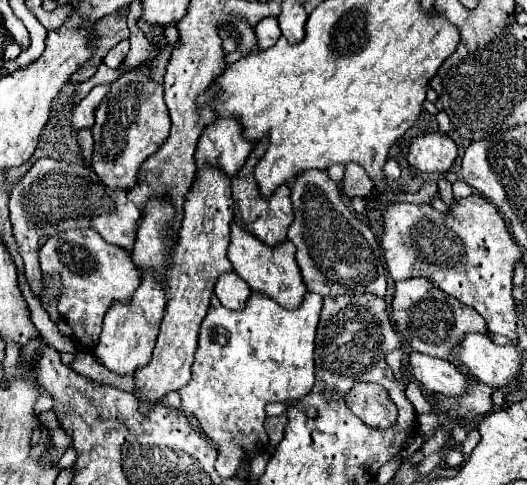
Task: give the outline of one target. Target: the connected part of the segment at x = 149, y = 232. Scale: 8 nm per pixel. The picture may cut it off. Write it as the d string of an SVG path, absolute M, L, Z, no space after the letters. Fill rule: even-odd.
M167 195L151 197L145 203L145 209L141 211L137 243L131 253L131 259L141 273L141 285L135 289L129 301L113 301L103 321L103 333L99 337L99 345L93 351L95 359L117 375L133 375L137 367L147 365L151 359L151 351L155 347L155 339L161 327L161 317L165 315L165 297L167 297L165 277L171 269L171 253L179 241L177 231L169 235L175 217L177 211L173 199L169 199Z

